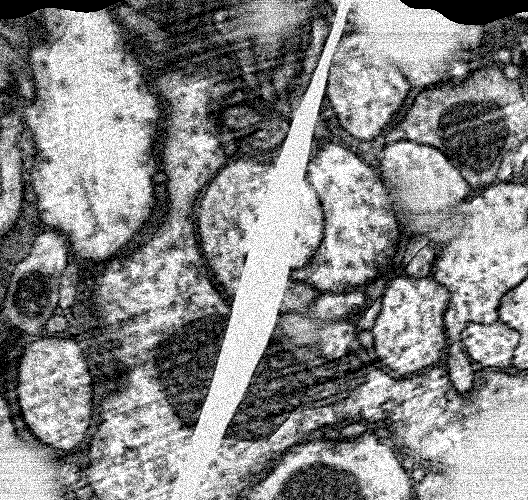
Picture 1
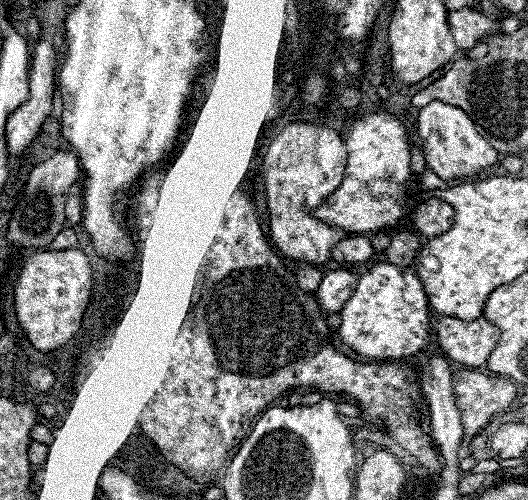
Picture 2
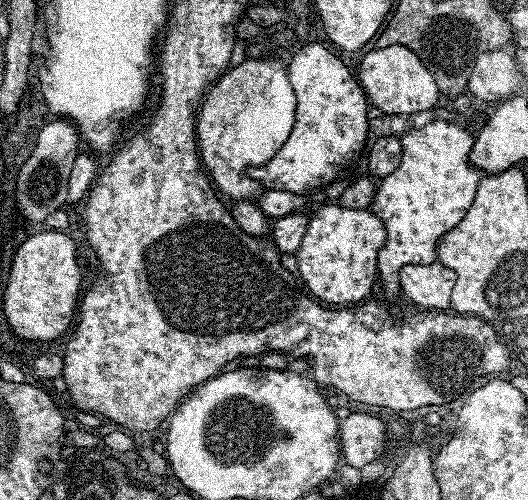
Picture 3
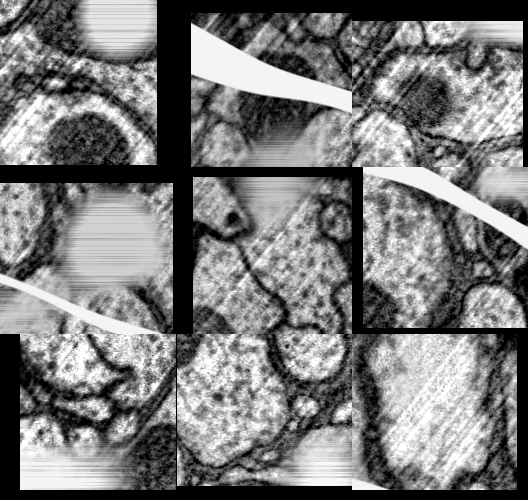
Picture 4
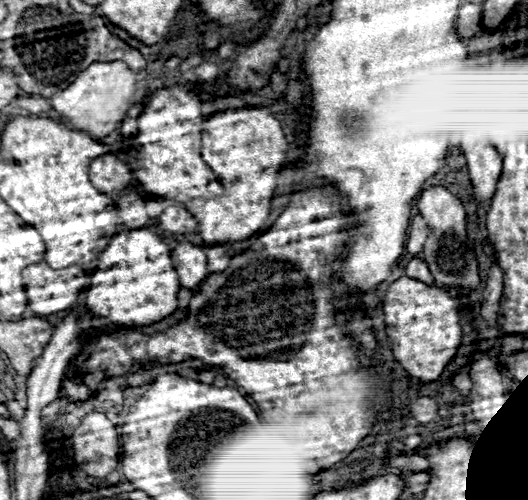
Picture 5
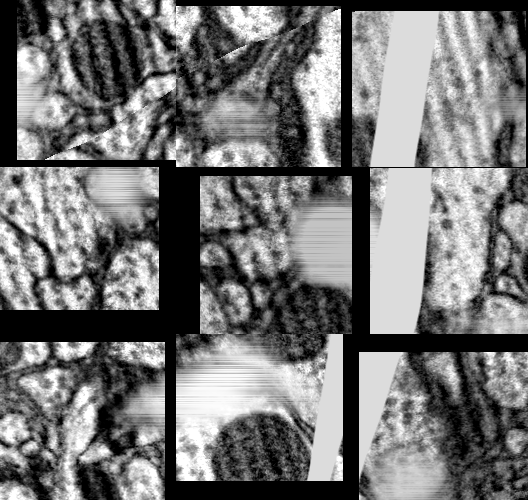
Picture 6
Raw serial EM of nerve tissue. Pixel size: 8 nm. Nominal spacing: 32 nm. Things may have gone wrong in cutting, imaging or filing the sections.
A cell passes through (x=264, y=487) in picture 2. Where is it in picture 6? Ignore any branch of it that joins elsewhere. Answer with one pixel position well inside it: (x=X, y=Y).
(x=243, y=454)

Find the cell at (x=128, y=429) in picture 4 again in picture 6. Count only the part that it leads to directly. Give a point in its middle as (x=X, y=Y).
(x=261, y=292)

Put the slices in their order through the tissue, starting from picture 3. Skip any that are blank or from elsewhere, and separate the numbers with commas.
3, 4, 1, 2, 5, 6

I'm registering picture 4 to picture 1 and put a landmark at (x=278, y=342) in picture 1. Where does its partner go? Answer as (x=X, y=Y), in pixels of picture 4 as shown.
(x=139, y=442)

